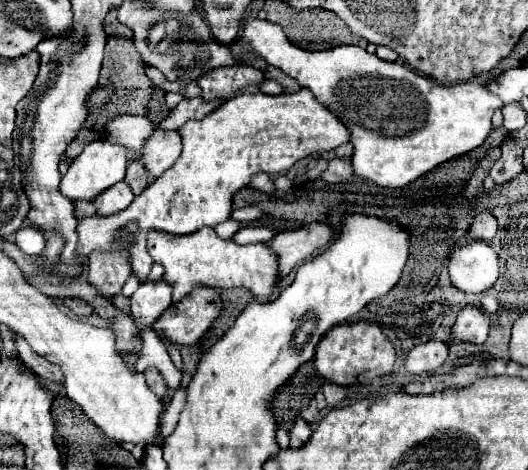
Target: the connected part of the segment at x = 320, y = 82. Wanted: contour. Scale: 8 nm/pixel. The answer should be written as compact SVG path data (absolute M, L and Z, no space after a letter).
M248 19L242 37L232 47L236 53L244 49L246 53L260 55L268 65L274 65L296 79L300 87L308 87L316 99L350 129L354 145L354 173L388 189L404 187L440 163L478 149L492 131L494 111L502 107L498 95L492 95L492 91L488 91L488 87L482 83L468 81L458 85L440 85L438 81L428 79L402 63L382 61L356 45L340 45L326 51L304 51L292 45L280 27L262 19Z

